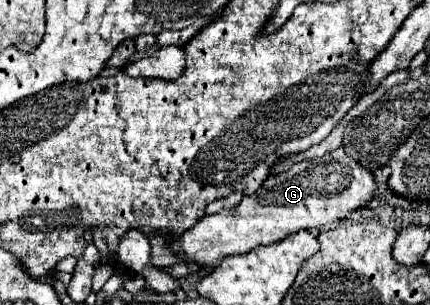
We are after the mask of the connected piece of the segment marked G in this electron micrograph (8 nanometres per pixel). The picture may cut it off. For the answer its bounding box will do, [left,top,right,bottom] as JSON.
[159,148,377,266]

